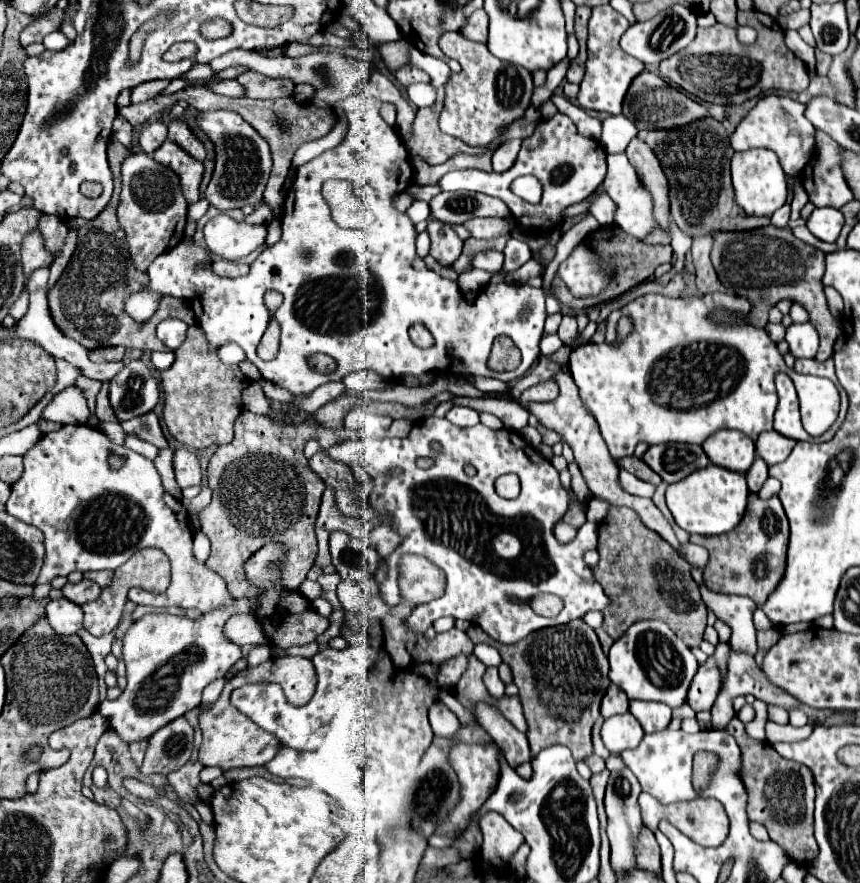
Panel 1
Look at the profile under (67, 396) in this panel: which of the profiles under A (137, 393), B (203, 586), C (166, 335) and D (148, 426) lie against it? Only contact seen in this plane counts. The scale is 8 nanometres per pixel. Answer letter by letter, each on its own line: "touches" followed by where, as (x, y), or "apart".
A: apart
B: touches (75, 423)
C: apart
D: apart

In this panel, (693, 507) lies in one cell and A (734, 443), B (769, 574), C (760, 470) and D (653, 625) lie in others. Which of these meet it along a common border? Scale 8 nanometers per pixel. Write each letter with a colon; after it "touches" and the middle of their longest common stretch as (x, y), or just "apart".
A: touches (727, 468)
B: touches (729, 530)
C: touches (746, 483)
D: apart

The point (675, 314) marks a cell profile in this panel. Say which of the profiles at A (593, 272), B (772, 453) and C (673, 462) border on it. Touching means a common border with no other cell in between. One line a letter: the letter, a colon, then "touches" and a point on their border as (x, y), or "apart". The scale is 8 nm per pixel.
A: apart
B: touches (763, 432)
C: touches (676, 442)

